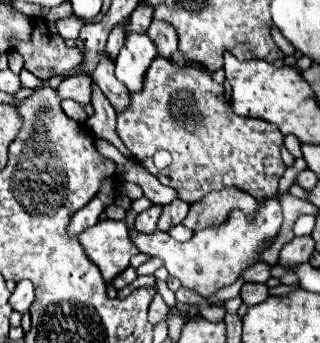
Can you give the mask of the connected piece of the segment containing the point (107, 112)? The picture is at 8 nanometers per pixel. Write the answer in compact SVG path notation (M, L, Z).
M93 88L91 104L95 108L95 114L85 122L85 128L93 134L93 138L103 138L103 140L111 142L121 154L129 156L125 144L119 140L119 136L115 132L115 110L111 108L111 102L107 100L107 96L103 96L103 92L99 92L99 88Z

